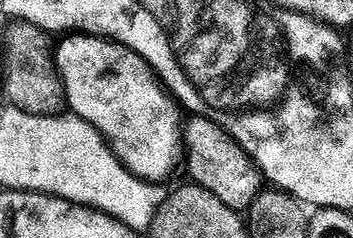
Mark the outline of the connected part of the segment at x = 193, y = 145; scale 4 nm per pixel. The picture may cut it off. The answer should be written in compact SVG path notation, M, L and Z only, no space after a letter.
M196 115L185 125L185 169L192 184L211 191L227 207L238 211L248 210L263 188L263 178L257 165L237 146L224 129L211 119Z

